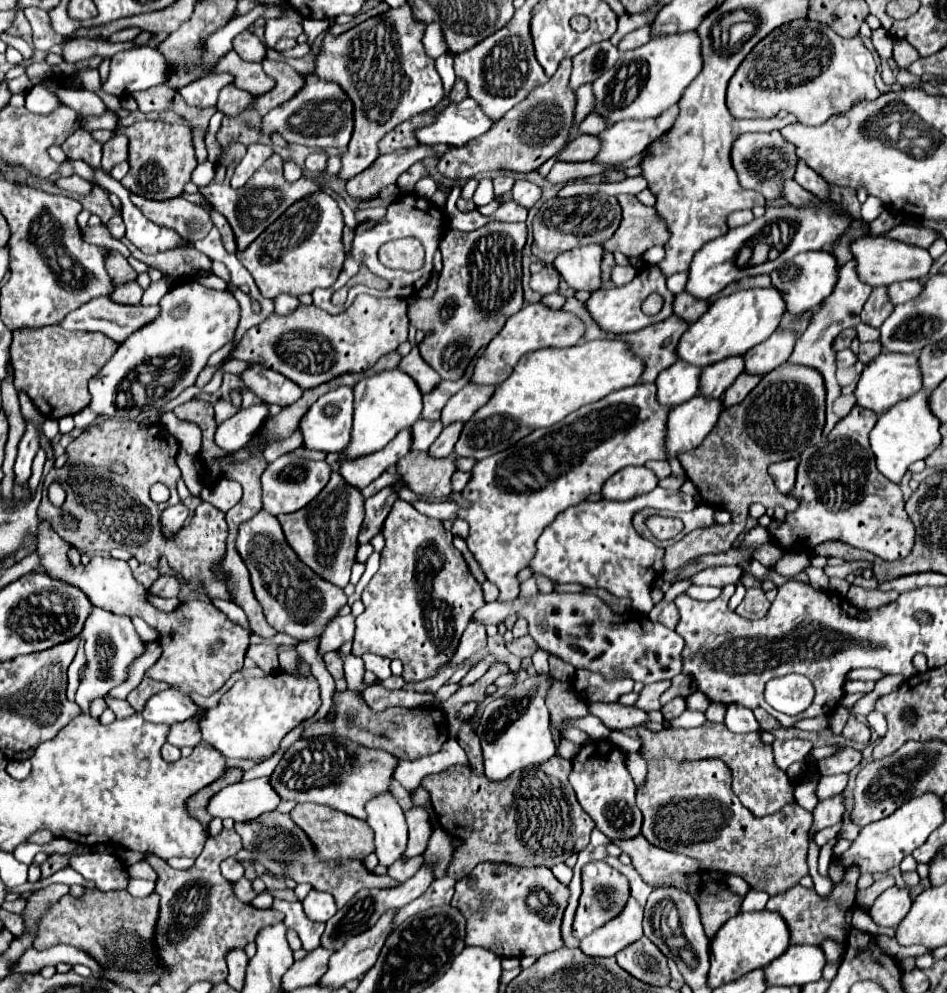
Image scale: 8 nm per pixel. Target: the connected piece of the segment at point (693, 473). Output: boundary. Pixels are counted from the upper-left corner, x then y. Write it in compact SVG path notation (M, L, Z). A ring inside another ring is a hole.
M784 363L784 365L776 367L774 371L770 371L750 391L750 395L746 395L746 399L740 405L732 405L732 407L724 409L720 419L718 419L716 429L710 431L710 435L702 441L700 447L678 455L678 461L680 461L682 469L686 471L688 479L696 485L702 499L706 503L710 503L710 505L726 509L732 515L732 525L716 525L712 529L712 533L688 533L678 543L666 547L664 549L664 573L680 569L686 561L690 561L690 559L694 559L698 555L728 551L734 545L736 535L742 533L742 527L746 525L748 509L754 503L762 503L766 509L784 507L786 513L794 513L798 509L798 501L794 501L794 497L786 497L786 495L782 495L778 491L772 477L768 474L768 465L776 463L776 461L786 461L786 459L800 457L800 453L804 451L804 441L806 441L806 447L820 443L820 439L822 439L822 429L818 429L820 427L818 425L820 397L822 397L822 427L824 427L824 423L826 423L826 387L824 387L822 375L816 369L810 369L806 365Z

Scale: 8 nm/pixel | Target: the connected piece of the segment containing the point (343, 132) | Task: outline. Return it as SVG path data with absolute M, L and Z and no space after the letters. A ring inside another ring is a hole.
M316 73L304 77L304 87L290 101L264 115L264 133L270 135L272 131L278 131L288 143L306 147L348 147L354 129L354 105L350 97L338 83L324 81Z

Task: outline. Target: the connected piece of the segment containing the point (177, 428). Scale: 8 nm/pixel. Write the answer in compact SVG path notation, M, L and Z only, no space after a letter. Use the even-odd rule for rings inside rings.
M168 411L168 413L164 413L162 417L160 417L160 423L178 439L178 443L180 443L180 447L188 453L188 455L192 455L192 457L196 457L198 455L198 449L200 449L200 429L198 429L198 425L190 425L190 423L184 423L184 421L178 421L178 417L174 417L174 413L172 411Z

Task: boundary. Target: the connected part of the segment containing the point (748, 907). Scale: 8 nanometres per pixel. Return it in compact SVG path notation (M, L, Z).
M750 889L748 895L744 897L742 911L762 911L766 907L768 897L770 895L766 895L766 891L754 891L754 889Z

